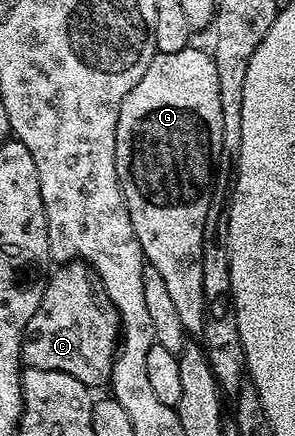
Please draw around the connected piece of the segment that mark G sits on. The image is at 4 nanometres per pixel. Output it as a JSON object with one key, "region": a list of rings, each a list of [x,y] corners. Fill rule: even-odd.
{"region":[[[190,45],[179,49],[179,53],[163,53],[158,51],[154,55],[151,65],[147,65],[147,73],[139,77],[139,85],[123,97],[119,109],[119,121],[115,125],[115,173],[121,186],[121,192],[127,205],[127,213],[131,217],[131,229],[135,229],[135,237],[145,254],[148,266],[153,267],[163,277],[171,301],[183,321],[183,329],[193,337],[201,337],[205,334],[205,298],[203,297],[203,241],[205,240],[205,222],[207,221],[207,209],[211,205],[215,194],[213,178],[217,175],[217,162],[225,151],[223,145],[223,104],[219,101],[219,73],[217,62],[208,50],[200,51],[196,45]]]}

